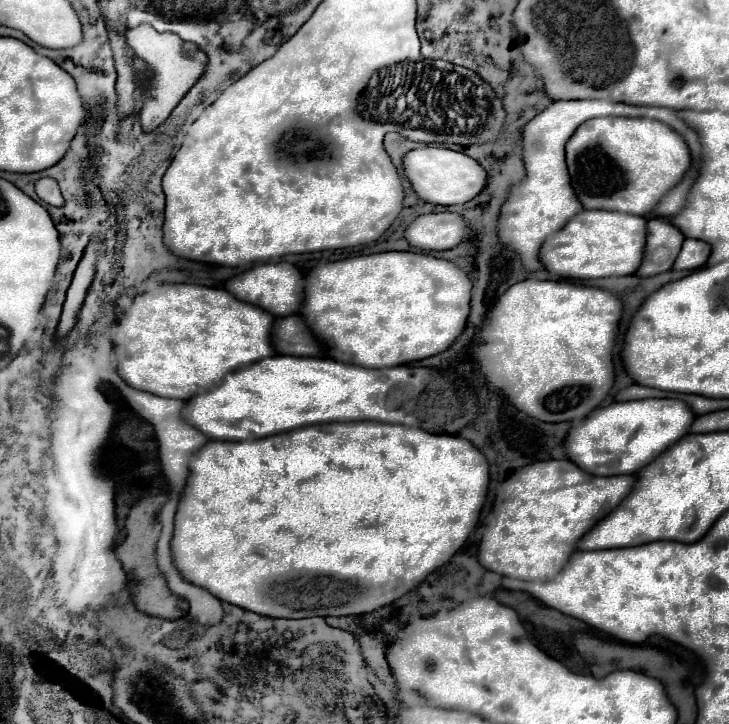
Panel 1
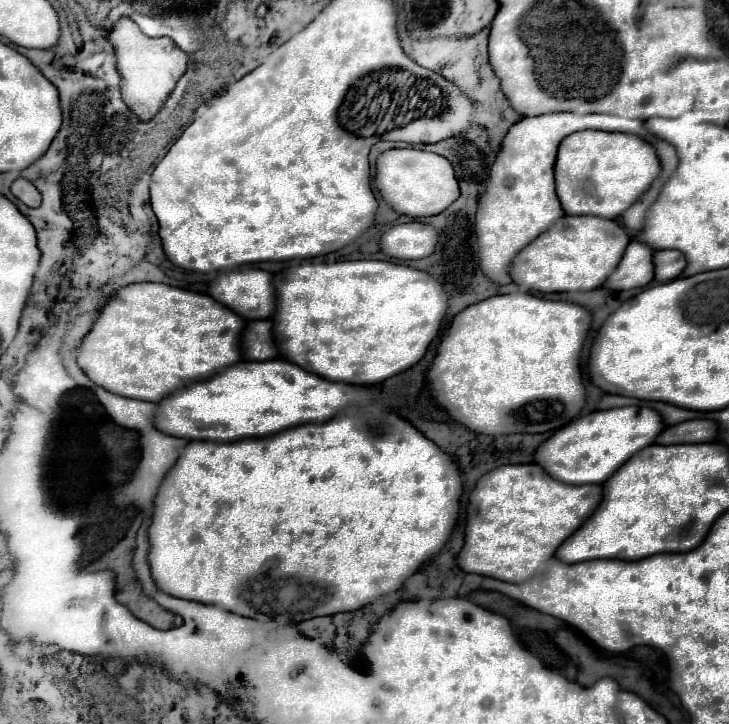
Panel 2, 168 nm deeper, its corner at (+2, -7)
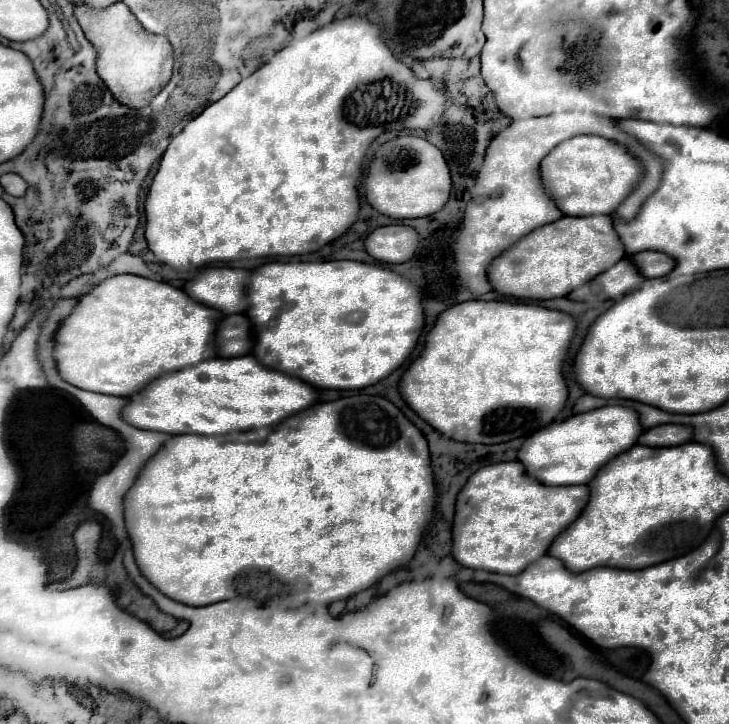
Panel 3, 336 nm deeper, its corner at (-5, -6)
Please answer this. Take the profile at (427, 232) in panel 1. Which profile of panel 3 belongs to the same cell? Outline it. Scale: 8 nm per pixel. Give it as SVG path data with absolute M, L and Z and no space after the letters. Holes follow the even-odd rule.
M403 224L383 226L383 228L375 228L365 238L365 250L377 262L399 264L399 262L407 262L415 254L417 240L419 240L417 232L409 226Z

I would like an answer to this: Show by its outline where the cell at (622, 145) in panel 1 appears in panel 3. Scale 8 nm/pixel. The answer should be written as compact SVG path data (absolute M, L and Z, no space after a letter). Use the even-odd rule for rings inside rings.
M575 136L561 142L543 158L539 178L545 192L565 216L613 214L625 200L625 194L633 190L633 182L641 178L641 166L637 166L637 162L629 158L629 152L617 146L617 142L609 142L601 136Z

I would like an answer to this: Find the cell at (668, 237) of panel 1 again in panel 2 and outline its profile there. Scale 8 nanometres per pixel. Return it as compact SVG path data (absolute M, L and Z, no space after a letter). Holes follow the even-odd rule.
M632 241L618 265L618 271L606 281L606 289L626 291L646 287L654 281L654 253L652 247L642 241Z

